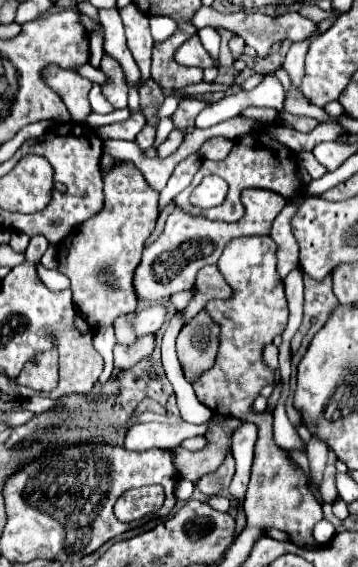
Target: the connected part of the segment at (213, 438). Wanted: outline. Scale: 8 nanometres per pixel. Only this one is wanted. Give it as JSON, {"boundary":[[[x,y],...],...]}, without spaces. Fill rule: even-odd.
{"boundary":[[[227,417],[223,423],[217,421],[217,425],[209,425],[207,429],[207,445],[199,451],[187,451],[183,447],[173,449],[175,453],[175,467],[181,473],[183,479],[199,481],[203,475],[217,471],[223,459],[227,457],[227,451],[231,451],[231,435],[237,427],[241,427],[243,421],[235,417]]]}

